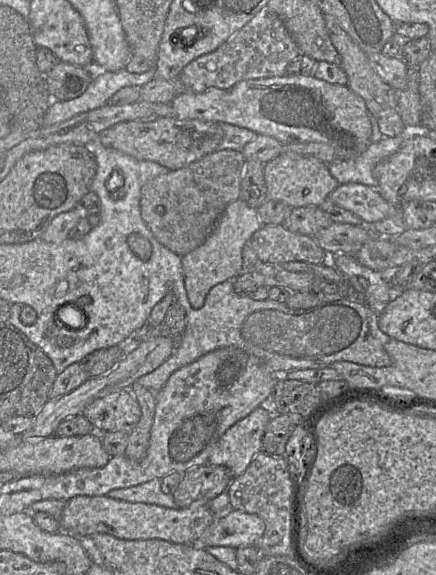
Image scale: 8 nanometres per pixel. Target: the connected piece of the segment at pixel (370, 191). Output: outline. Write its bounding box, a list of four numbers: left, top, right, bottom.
[327,184,391,226]

